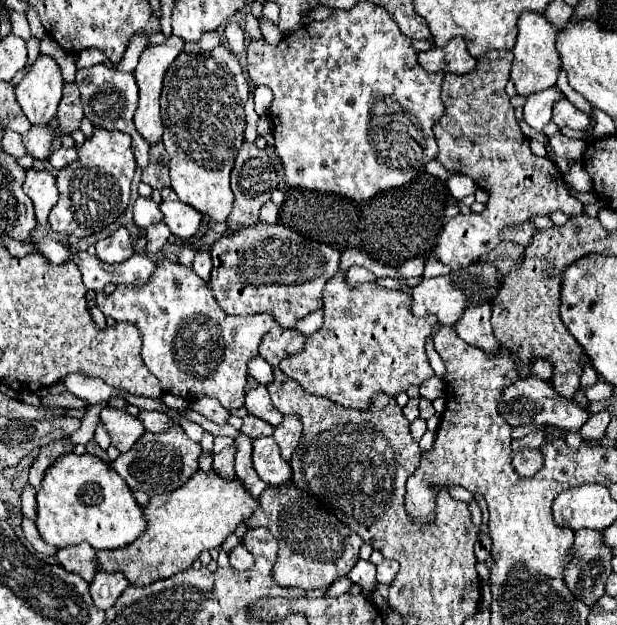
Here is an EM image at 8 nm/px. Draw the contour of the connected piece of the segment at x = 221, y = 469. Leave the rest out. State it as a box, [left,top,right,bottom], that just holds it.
[213,448,235,480]

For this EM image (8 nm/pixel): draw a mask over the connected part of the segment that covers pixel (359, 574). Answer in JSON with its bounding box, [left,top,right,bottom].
[347,560,377,602]

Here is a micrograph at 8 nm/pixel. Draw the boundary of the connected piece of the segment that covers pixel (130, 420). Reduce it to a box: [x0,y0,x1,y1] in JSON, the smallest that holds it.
[101,406,145,452]

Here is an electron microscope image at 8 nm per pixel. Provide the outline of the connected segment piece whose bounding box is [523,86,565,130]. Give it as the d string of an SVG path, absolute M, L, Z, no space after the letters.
M551 86L547 90L529 94L527 104L523 106L523 110L525 110L525 122L531 128L541 130L551 120L551 110L553 110L555 102L561 100L561 98L565 98L565 94L557 86Z

